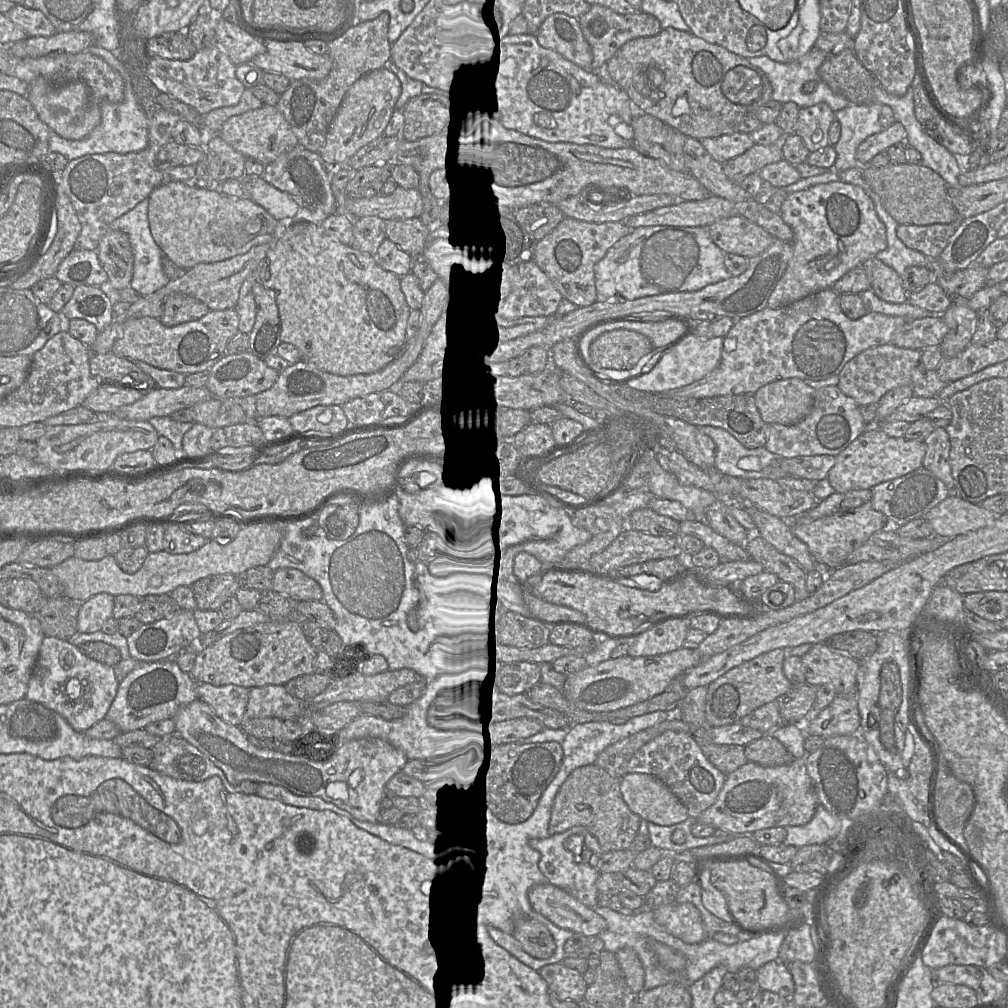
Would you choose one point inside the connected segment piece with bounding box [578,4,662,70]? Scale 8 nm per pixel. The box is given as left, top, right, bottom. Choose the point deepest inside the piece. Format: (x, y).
(606, 31)

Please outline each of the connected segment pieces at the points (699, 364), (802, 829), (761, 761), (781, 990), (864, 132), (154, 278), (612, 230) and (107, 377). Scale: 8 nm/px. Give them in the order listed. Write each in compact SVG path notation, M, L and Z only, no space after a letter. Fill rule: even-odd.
M692 334L677 346L668 349L650 372L628 379L625 384L650 393L667 392L689 385L702 379L717 367L721 360L722 347L723 337L699 338Z
M821 804L813 818L803 826L787 826L785 845L800 848L805 845L825 844L842 830L842 822L830 814Z
M764 734L744 747L749 762L762 767L777 767L790 764L795 758L771 734Z
M773 960L756 971L756 982L762 991L770 991L786 1000L792 1000L795 986L787 965Z
M882 104L851 105L835 113L841 126L838 142L833 146L837 158L829 173L839 174L856 167L856 150L869 136L880 133L883 128L879 122Z
M148 198L138 203L133 209L116 218L109 224L109 229L119 230L129 236L134 255L133 277L130 287L140 294L147 296L165 286L170 280L163 270L163 252L154 241L148 221Z
M566 217L552 232L536 243L533 261L549 277L563 298L577 307L589 306L597 301L594 271L596 264L631 230L623 222L597 224Z
M112 351L106 354L91 353L89 365L91 374L100 382L117 383L140 389L144 393L156 386L132 360L119 357Z

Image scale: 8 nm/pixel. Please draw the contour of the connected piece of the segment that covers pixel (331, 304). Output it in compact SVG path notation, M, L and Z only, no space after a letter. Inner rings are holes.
M299 221L287 226L255 269L255 278L264 287L275 292L280 320L281 341L295 346L301 354L301 360L314 365L319 370L338 376L372 374L382 370L395 360L407 341L406 326L411 310L400 287L401 277L380 267L374 256L361 252L352 246L347 246L328 235L320 224Z

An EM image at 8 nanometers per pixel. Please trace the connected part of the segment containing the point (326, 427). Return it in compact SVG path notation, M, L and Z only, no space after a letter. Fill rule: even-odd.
M339 405L315 406L288 418L294 431L308 434L337 433L349 425Z

